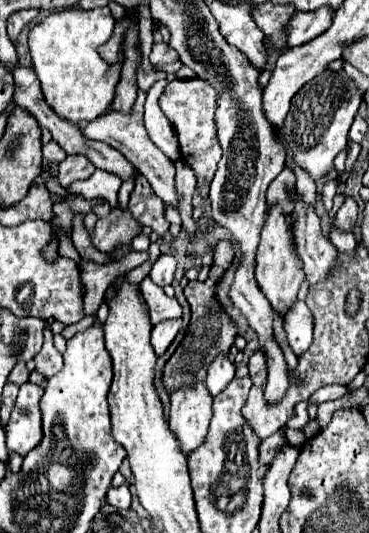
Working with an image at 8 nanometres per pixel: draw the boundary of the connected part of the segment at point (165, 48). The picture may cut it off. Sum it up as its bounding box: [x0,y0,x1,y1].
[150,42,178,64]

